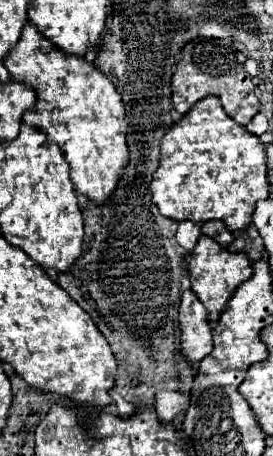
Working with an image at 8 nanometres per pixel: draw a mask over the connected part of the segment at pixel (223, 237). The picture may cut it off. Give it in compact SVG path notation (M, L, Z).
M211 220L211 222L205 222L205 224L201 224L201 232L203 234L207 234L207 236L211 236L215 242L219 242L221 246L227 246L231 240L233 240L233 234L229 232L229 228L223 224L223 222L215 222L215 220Z

